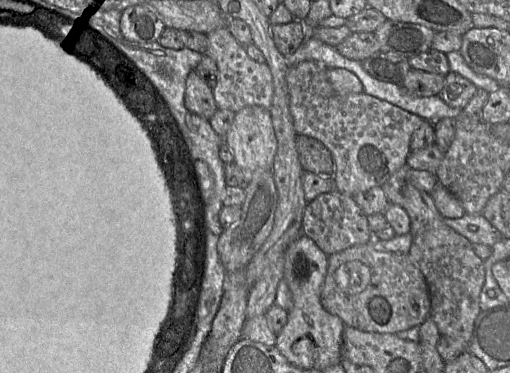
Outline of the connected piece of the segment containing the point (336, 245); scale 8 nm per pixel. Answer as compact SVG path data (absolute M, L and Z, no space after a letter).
M338 190L320 194L307 203L303 213L302 234L311 238L328 256L356 245L370 243L374 238L367 215L356 204L353 196Z

